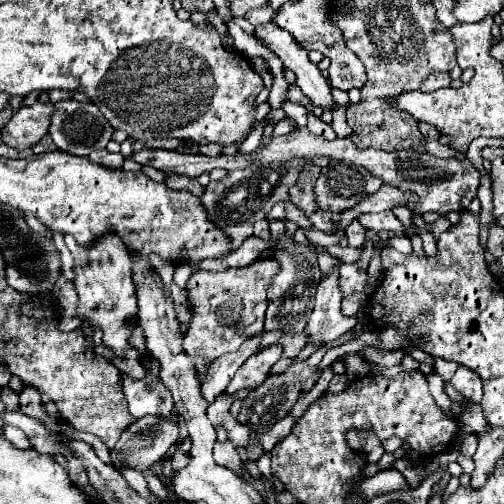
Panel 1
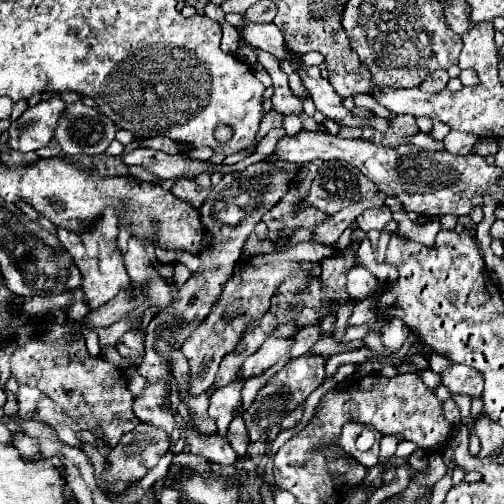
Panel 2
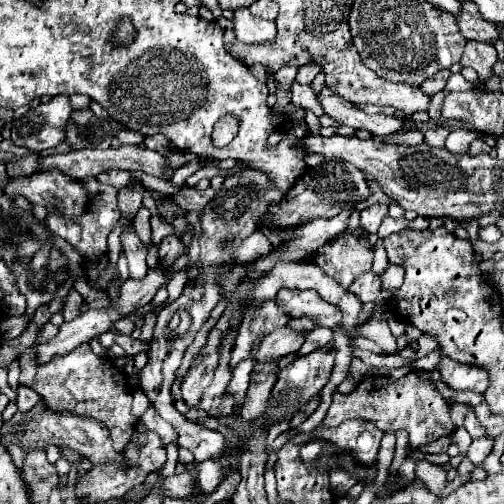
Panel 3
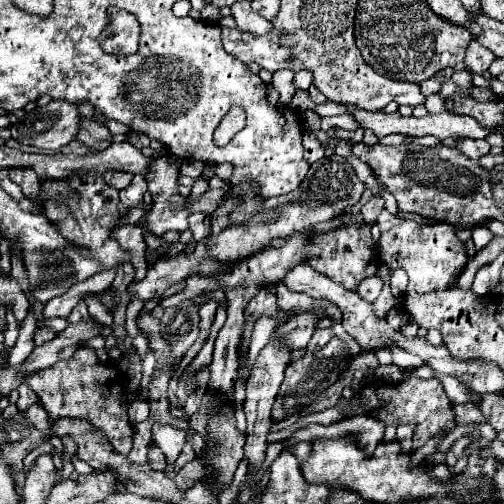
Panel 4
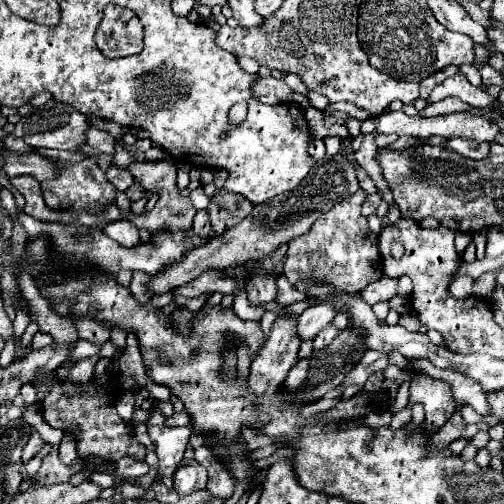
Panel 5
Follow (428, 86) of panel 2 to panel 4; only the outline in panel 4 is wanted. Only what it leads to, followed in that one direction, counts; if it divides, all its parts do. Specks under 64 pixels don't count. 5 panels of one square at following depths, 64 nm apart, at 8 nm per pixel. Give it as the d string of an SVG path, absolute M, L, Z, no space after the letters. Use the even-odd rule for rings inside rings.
M444 68L444 70L440 70L440 72L436 72L436 76L432 76L432 78L428 78L428 80L424 80L422 84L420 84L420 88L422 88L422 94L424 96L430 96L430 94L436 94L438 90L440 90L440 86L450 78L454 74L454 68Z

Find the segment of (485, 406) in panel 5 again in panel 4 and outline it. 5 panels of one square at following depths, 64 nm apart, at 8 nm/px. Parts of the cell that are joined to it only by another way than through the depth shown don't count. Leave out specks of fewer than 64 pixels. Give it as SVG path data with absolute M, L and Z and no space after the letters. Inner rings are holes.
M394 344L389 346L388 349L392 354L393 363L400 368L417 368L426 364L419 356L402 348L398 348L397 346L394 346ZM436 372L434 376L444 384L446 394L448 394L448 398L450 398L454 404L468 404L468 402L472 402L474 406L480 406L482 396L480 396L478 392L474 392L472 388L468 388L466 384L462 384L458 378L448 376L448 374L440 374L440 372Z

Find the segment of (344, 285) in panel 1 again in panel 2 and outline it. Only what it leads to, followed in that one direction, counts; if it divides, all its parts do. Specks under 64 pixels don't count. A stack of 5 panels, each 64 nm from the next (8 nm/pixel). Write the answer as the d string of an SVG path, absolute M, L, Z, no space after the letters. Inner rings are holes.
M356 266L352 268L352 272L348 272L348 284L346 290L350 292L350 296L354 300L364 300L372 294L376 294L380 290L378 280L368 272L368 268L364 266Z

